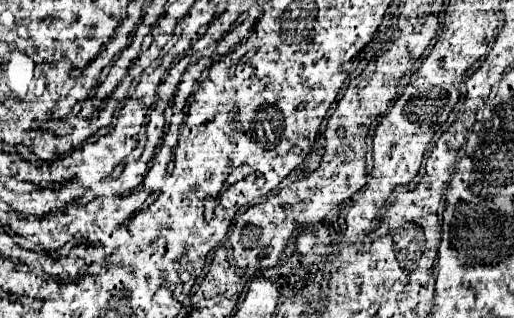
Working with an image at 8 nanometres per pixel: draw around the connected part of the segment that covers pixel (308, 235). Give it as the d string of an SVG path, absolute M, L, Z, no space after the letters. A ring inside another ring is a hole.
M312 230L300 232L298 238L296 238L296 248L298 248L298 252L300 252L300 254L308 254L308 252L312 250L312 246L314 246L314 234L312 234Z

